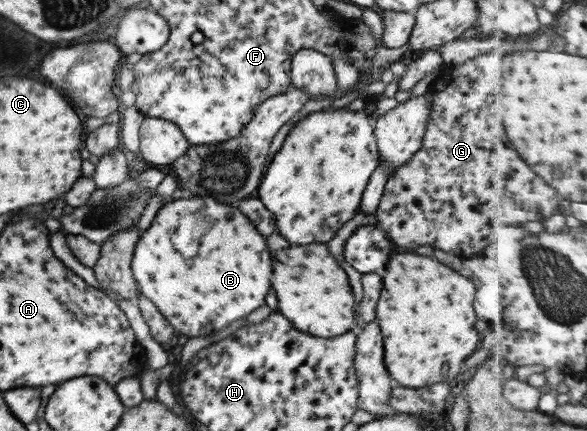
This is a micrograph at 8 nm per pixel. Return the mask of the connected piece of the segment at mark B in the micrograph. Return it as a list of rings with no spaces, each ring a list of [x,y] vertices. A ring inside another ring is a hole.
[[[191,197],[175,199],[160,207],[136,241],[130,270],[138,293],[151,300],[174,331],[190,338],[220,330],[263,305],[269,289],[271,255],[267,253],[265,239],[235,207],[221,205],[211,197]]]

